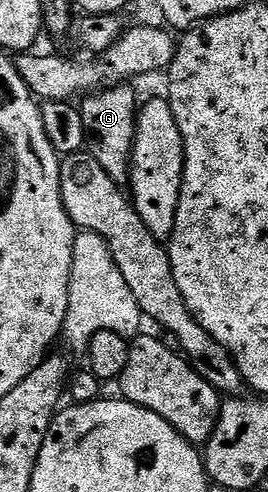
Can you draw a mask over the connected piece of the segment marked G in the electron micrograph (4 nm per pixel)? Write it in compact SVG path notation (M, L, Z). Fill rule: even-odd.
M116 85L103 91L92 92L80 100L79 110L85 134L84 150L111 177L111 181L125 185L129 182L129 168L132 166L133 137L137 128L139 98L132 86Z

